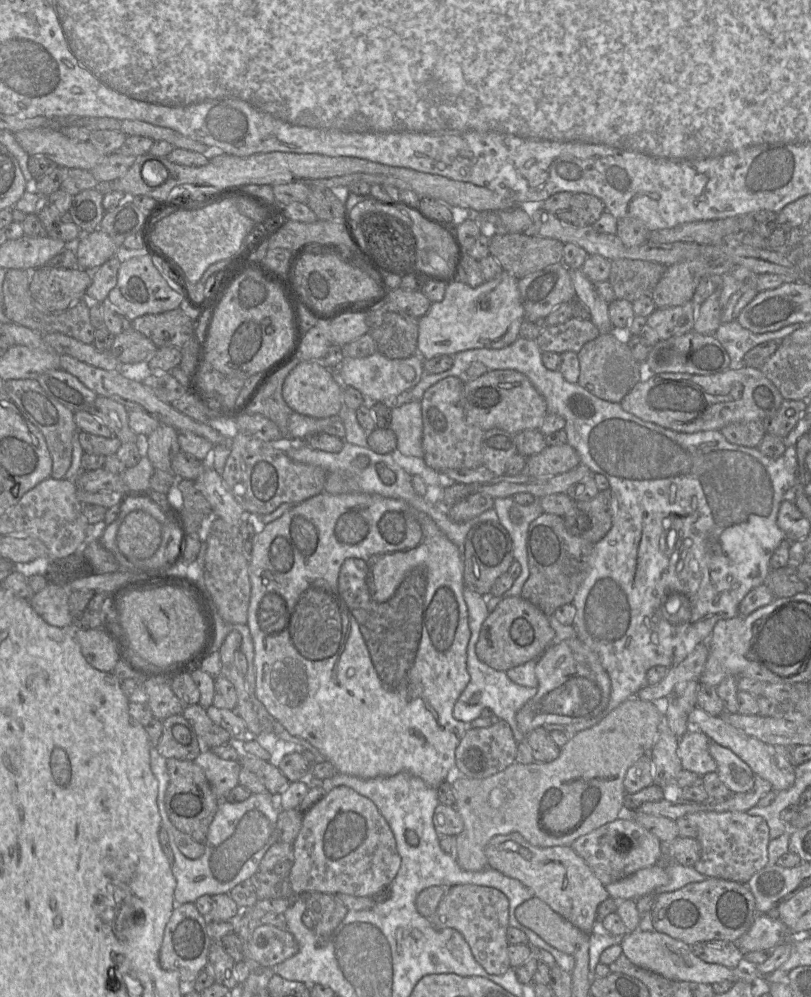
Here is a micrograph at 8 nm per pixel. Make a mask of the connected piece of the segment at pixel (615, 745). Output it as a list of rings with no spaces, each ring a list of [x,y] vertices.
[[[629,698],[596,725],[571,736],[560,748],[558,758],[551,762],[514,762],[503,771],[483,779],[454,773],[450,784],[455,793],[455,808],[464,824],[462,832],[456,836],[455,858],[459,866],[466,871],[481,871],[489,867],[484,849],[497,835],[519,833],[528,843],[541,848],[570,846],[579,837],[623,816],[624,778],[635,761],[648,755],[657,739],[662,721],[662,705],[659,703]]]

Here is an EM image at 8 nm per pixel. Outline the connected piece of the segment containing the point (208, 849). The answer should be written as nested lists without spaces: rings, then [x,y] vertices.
[[[152,747],[150,750],[150,767],[158,781],[157,806],[161,826],[168,833],[168,841],[174,855],[171,869],[176,879],[174,891],[176,905],[195,903],[203,895],[230,893],[232,888],[243,881],[249,881],[259,871],[264,855],[273,844],[278,842],[277,820],[280,809],[274,801],[274,796],[269,792],[263,792],[251,794],[246,800],[236,803],[221,800],[208,829],[203,855],[198,859],[188,859],[174,842],[176,828],[170,822],[165,807],[165,794],[169,783],[167,759],[155,748]]]

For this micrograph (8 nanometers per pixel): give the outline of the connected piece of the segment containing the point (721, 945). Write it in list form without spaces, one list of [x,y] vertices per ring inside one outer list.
[[[704,941],[690,947],[693,953],[704,962],[720,964],[727,968],[736,968],[743,958],[741,950],[735,942],[731,941]]]

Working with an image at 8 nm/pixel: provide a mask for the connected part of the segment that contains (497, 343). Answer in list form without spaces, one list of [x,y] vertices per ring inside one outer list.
[[[503,271],[495,279],[485,281],[475,288],[459,281],[447,285],[443,300],[432,303],[426,314],[419,318],[417,350],[422,359],[455,355],[470,349],[501,349],[514,343],[520,336],[521,325],[526,319],[518,281],[518,278]]]

